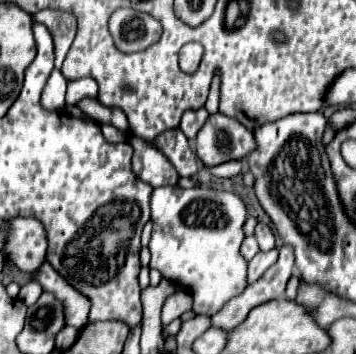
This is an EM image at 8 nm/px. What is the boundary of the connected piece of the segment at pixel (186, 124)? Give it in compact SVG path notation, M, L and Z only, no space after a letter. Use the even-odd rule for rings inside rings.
M204 107L199 108L198 110L190 110L190 112L186 112L186 114L182 116L180 130L184 132L184 136L186 136L190 142L194 142L196 132L202 128L208 116L209 113Z

